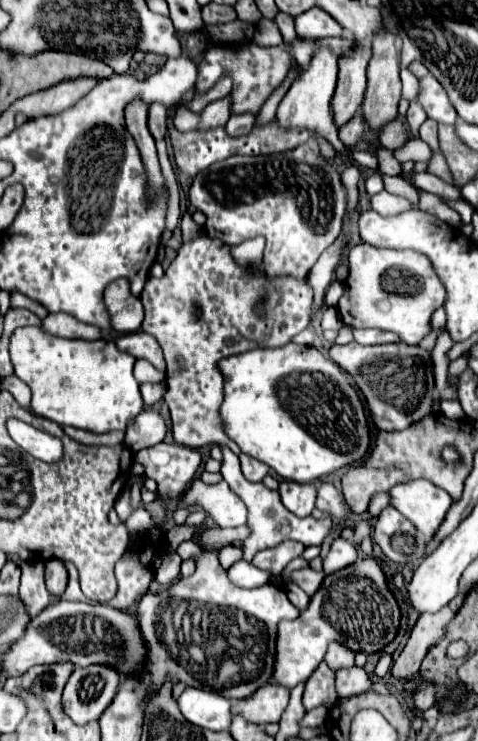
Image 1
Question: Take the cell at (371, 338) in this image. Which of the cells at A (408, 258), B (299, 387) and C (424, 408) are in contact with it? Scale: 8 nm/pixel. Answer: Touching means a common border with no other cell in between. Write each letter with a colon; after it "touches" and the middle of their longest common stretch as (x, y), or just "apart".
A: touches (380, 328)
B: apart
C: touches (375, 344)

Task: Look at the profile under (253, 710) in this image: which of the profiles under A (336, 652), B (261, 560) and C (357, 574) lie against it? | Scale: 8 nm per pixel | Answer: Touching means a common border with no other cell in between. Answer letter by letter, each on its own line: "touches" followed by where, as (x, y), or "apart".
A: apart
B: apart
C: touches (281, 685)

